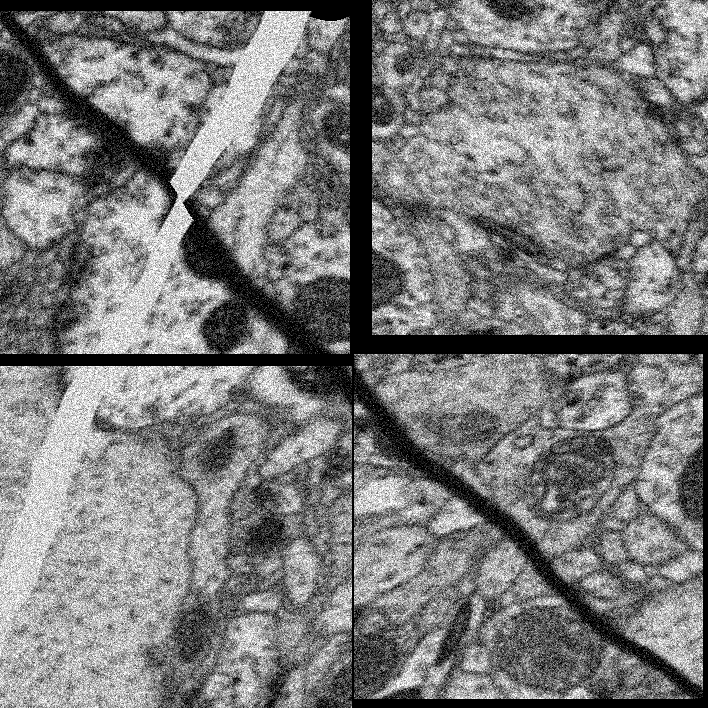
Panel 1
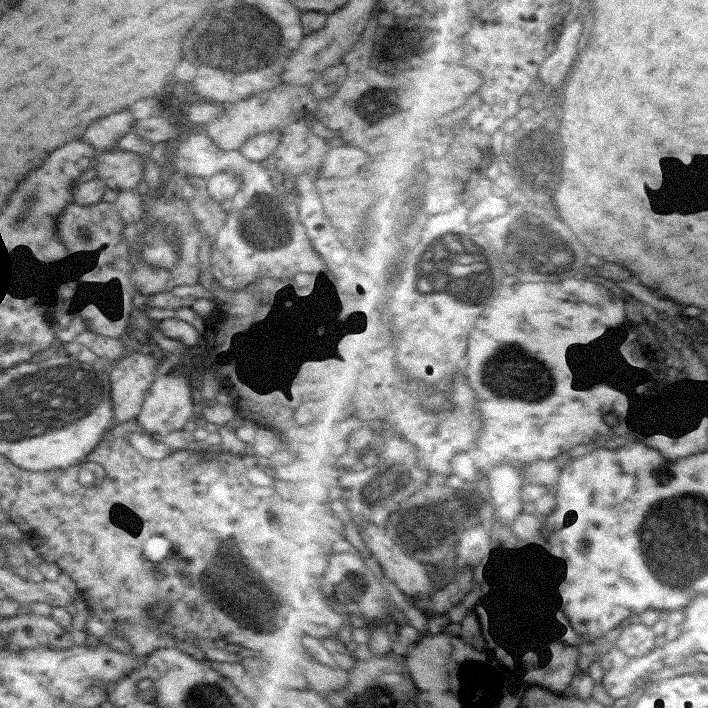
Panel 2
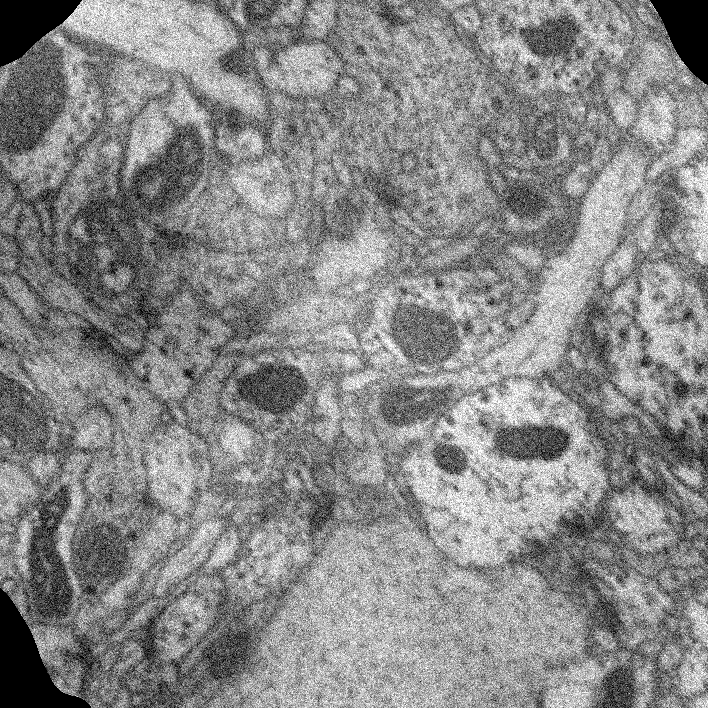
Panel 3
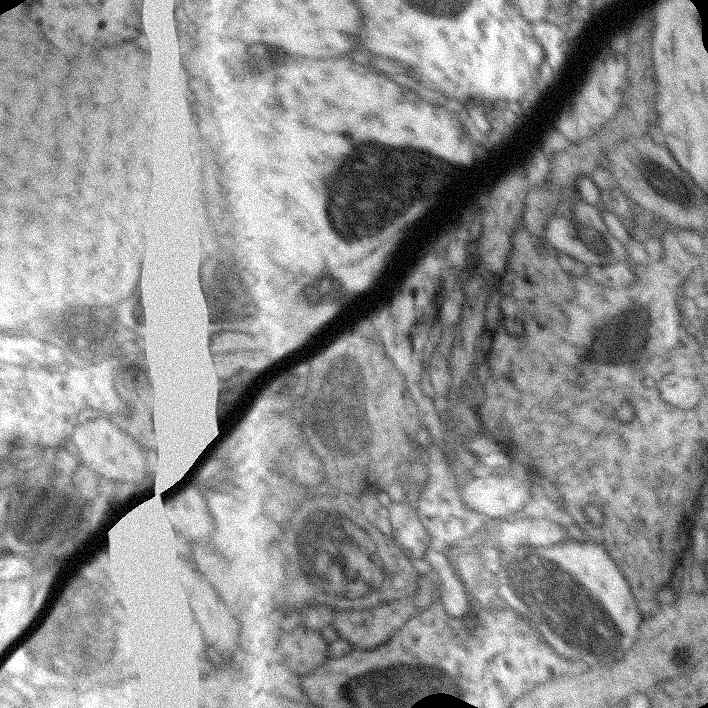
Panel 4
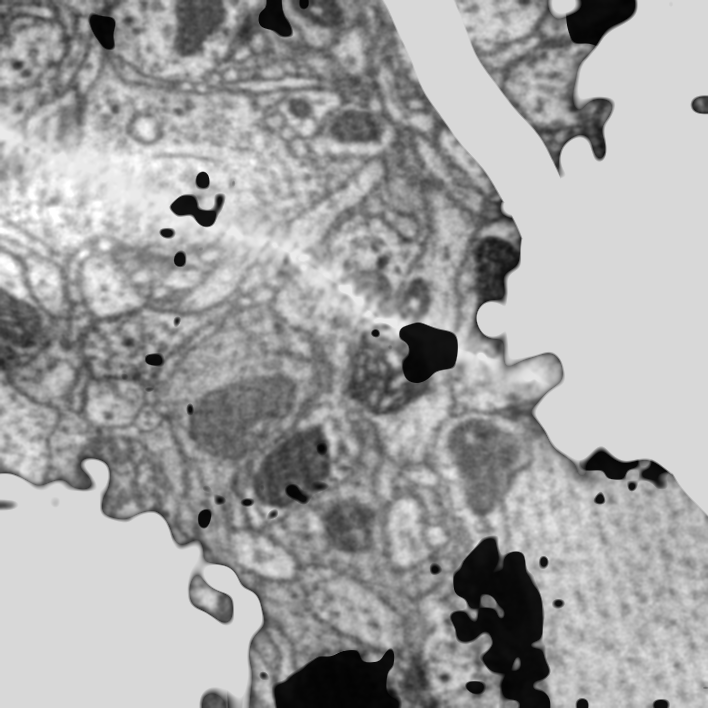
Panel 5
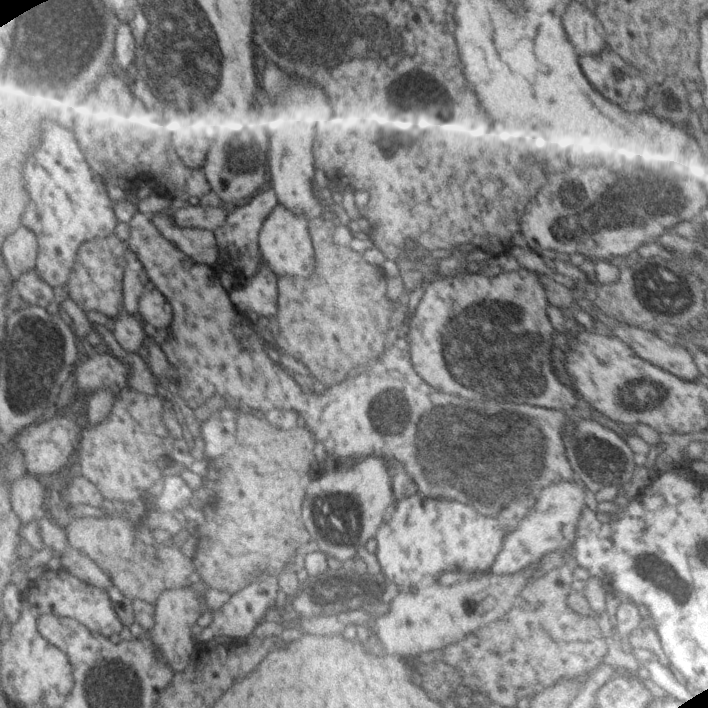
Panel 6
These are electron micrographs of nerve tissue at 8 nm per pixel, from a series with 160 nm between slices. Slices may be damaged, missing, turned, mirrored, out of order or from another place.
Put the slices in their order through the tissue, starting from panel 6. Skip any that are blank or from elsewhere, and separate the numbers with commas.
6, 2, 4, 5, 1, 3

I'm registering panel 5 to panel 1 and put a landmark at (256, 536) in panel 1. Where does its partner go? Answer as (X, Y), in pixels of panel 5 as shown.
(433, 533)

